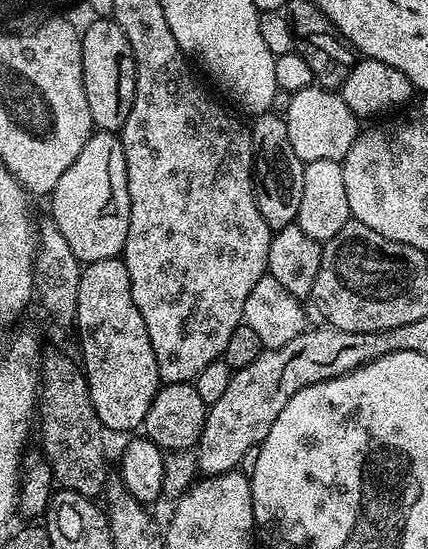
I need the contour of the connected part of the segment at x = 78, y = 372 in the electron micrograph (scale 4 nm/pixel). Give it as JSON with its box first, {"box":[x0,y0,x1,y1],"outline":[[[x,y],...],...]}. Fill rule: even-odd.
{"box":[37,351,107,497],"outline":[[[51,351],[42,356],[39,367],[39,401],[37,404],[37,439],[43,442],[42,458],[51,467],[54,482],[60,488],[88,497],[104,494],[107,476],[105,428],[93,409],[87,376],[83,368],[67,355]],[[40,429],[40,433],[39,433]]]}

